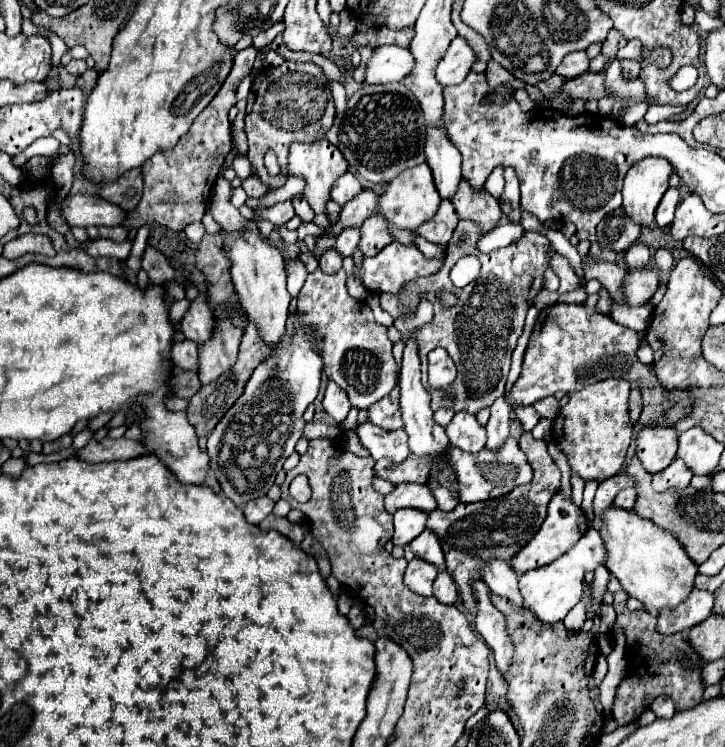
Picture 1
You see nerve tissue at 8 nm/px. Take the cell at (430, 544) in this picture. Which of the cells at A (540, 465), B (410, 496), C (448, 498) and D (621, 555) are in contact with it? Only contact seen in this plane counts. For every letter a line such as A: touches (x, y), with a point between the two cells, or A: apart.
A: touches (440, 544)
B: apart
C: apart
D: apart

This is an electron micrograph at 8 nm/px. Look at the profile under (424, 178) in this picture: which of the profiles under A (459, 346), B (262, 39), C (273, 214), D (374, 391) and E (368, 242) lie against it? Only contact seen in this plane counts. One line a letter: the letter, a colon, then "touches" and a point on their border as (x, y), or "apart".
A: apart
B: apart
C: apart
D: apart
E: touches (384, 216)

